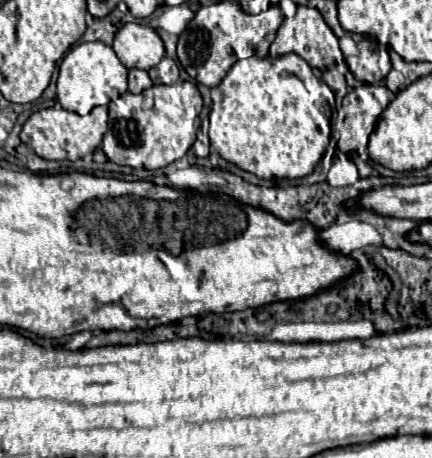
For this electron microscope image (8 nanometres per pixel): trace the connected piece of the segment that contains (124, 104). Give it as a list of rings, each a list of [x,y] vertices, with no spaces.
[[[192,82],[150,86],[142,94],[124,92],[116,102],[110,102],[110,122],[102,150],[108,160],[122,166],[146,170],[164,168],[180,160],[194,144],[202,108],[202,96]]]

